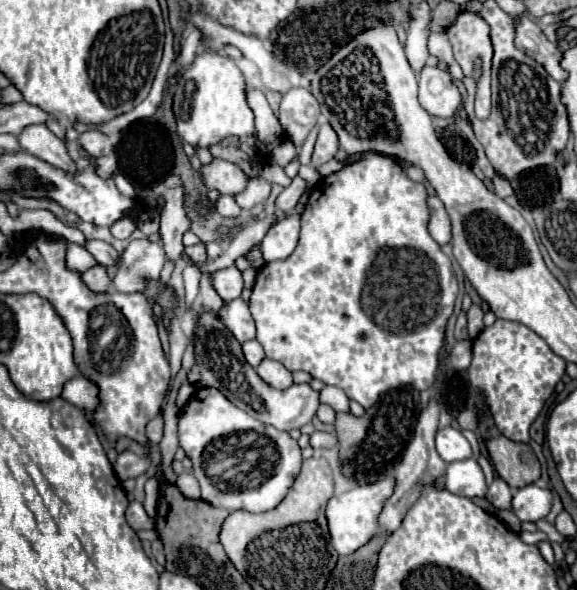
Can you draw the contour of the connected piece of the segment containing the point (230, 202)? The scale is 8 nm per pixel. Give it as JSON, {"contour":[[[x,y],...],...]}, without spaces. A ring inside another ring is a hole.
{"contour":[[[221,196],[215,204],[217,212],[225,218],[237,218],[237,214],[241,214],[241,208],[237,206],[237,202],[231,196]]]}

